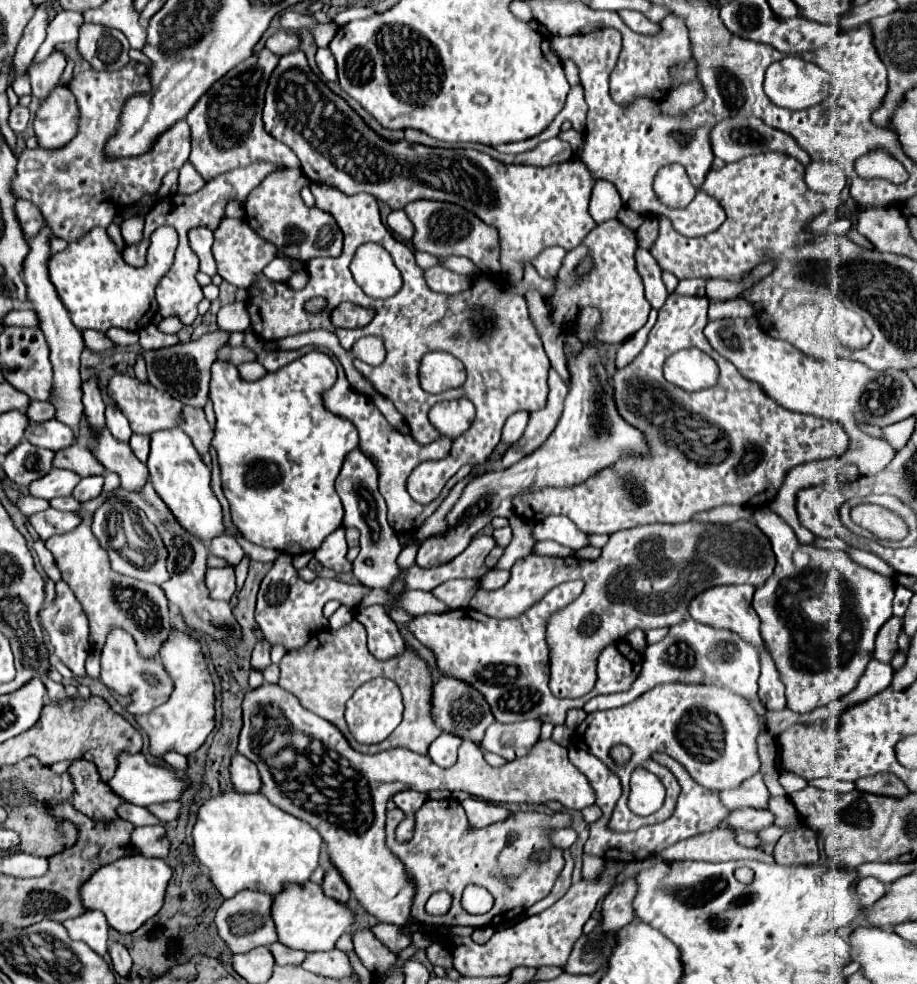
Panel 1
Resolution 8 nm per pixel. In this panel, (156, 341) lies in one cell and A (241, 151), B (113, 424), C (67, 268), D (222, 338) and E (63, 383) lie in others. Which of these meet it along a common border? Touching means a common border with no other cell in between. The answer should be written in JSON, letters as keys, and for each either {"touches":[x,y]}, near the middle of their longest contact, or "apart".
{"A":"apart","B":"apart","C":{"touches":[144,326]},"D":{"touches":[161,347]},"E":"apart"}

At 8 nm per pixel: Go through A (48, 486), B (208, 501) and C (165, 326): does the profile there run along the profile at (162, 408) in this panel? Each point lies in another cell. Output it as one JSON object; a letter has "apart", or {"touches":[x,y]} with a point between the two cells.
{"A":"apart","B":{"touches":[164,428]},"C":"apart"}

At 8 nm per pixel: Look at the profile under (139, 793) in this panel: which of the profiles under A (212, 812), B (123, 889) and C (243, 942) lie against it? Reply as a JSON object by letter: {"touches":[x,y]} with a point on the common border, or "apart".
{"A":"apart","B":"apart","C":"apart"}

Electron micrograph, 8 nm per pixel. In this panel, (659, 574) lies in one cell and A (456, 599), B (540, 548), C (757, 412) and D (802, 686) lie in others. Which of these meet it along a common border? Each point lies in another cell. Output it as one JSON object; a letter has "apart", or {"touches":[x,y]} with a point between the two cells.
{"A":{"touches":[474,596]},"B":{"touches":[551,556]},"C":{"touches":[648,524]},"D":{"touches":[771,548]}}

